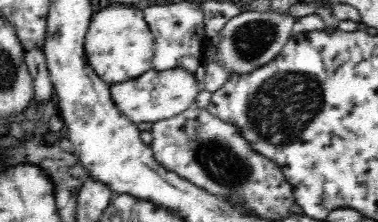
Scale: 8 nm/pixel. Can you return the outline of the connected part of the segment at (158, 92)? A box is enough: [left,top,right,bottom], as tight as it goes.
[110,68,201,125]

